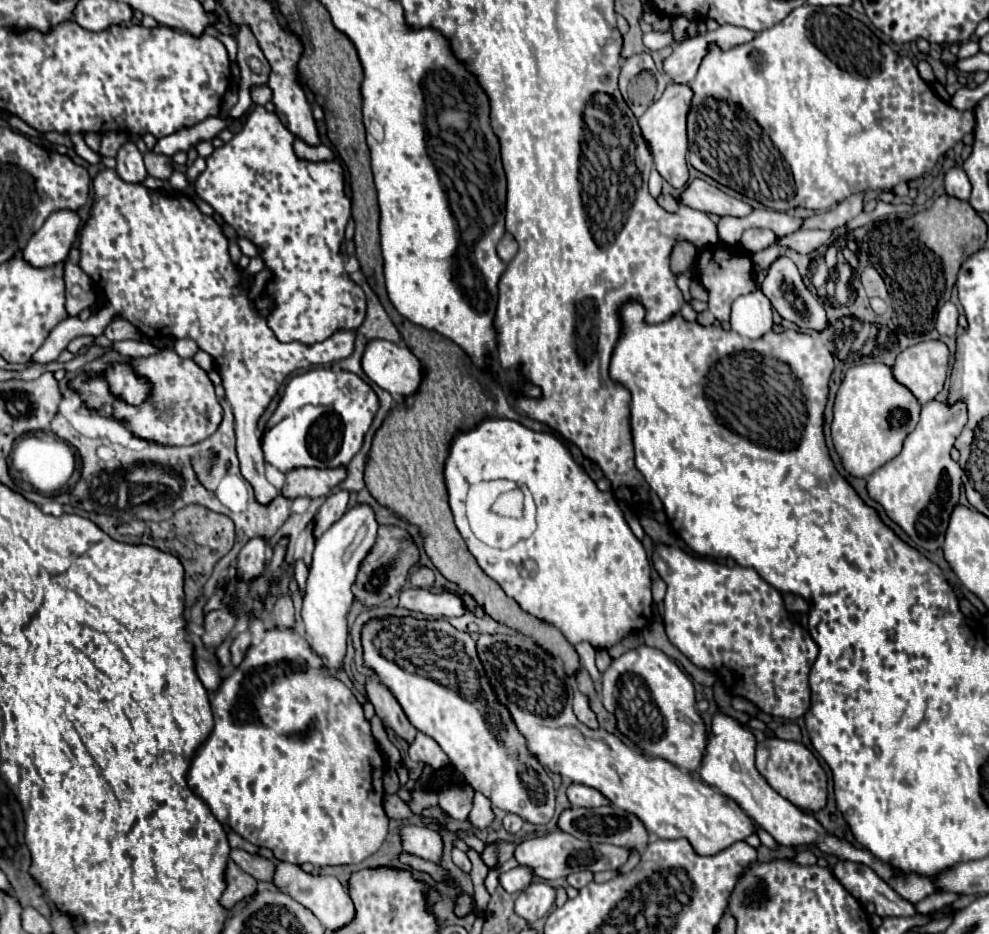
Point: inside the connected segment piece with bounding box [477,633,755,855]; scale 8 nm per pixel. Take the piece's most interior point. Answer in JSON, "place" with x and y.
{"place":[529,682]}

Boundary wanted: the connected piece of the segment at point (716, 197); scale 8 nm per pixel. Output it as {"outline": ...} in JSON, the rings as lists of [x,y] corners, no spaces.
{"outline":[[[695,179],[687,185],[687,189],[683,191],[683,199],[681,203],[699,209],[703,213],[715,213],[715,215],[731,215],[731,217],[745,217],[753,211],[751,205],[725,195],[723,191],[719,191],[717,187],[711,187],[709,183]]]}

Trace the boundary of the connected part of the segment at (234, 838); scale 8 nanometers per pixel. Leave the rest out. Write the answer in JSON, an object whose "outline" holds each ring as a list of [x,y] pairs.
{"outline":[[[229,833],[229,845],[233,847],[233,849],[243,849],[243,851],[249,851],[249,853],[257,853],[259,851],[259,847],[257,845],[253,845],[253,843],[249,843],[247,839],[243,839],[241,835],[237,835],[237,833]]]}

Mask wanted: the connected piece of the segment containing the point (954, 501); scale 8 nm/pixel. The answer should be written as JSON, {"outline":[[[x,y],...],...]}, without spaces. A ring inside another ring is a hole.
{"outline":[[[929,401],[921,409],[919,425],[907,435],[903,451],[867,477],[869,497],[883,505],[887,517],[907,533],[917,551],[925,549],[933,553],[943,547],[951,511],[959,505],[961,467],[951,459],[949,453],[965,423],[965,403],[959,401],[955,405],[947,405]]]}

